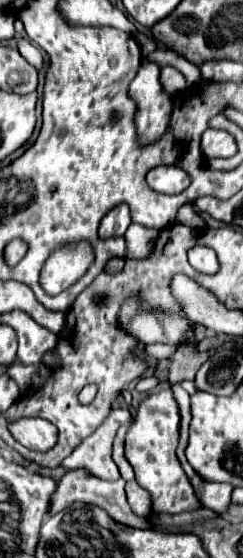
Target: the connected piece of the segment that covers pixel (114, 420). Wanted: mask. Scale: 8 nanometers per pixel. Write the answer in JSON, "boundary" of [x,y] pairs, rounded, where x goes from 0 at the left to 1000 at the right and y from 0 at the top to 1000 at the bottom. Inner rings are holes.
{"boundary":[[[506,731],[457,735],[440,753],[366,781],[366,789],[342,789],[292,817],[276,817],[251,835],[292,846],[300,839],[342,839],[342,835],[473,835],[457,824],[457,799],[481,771],[514,760],[539,756],[539,738]]]}

